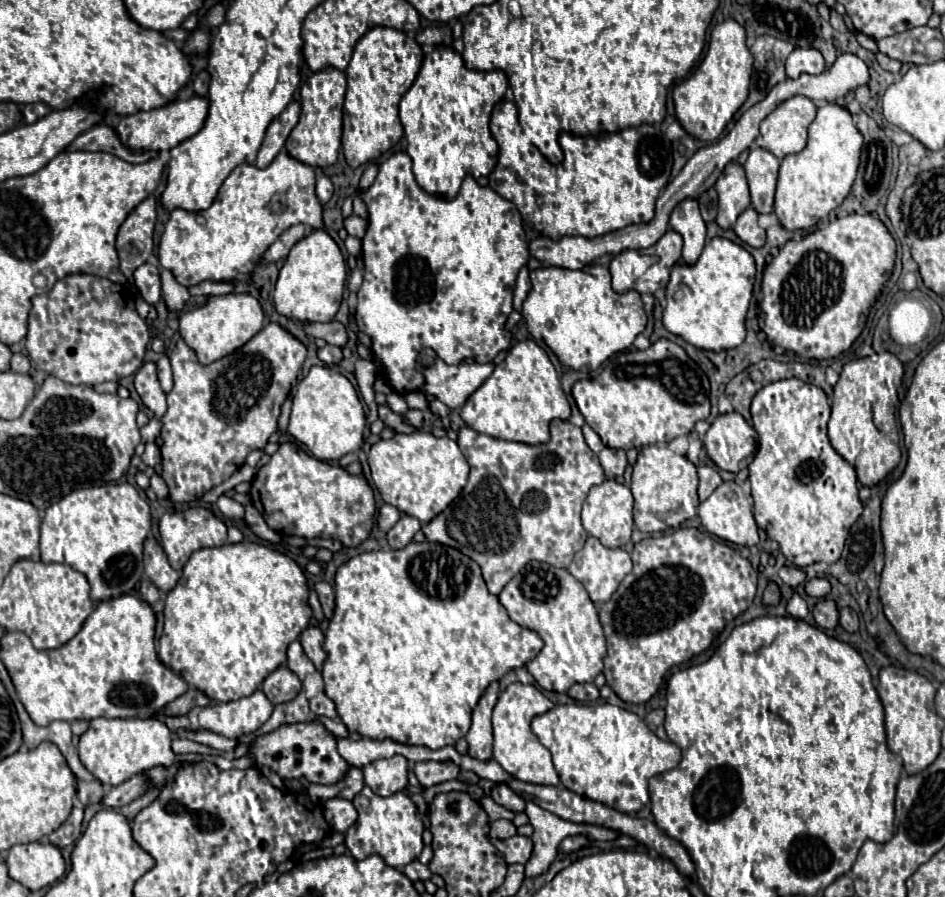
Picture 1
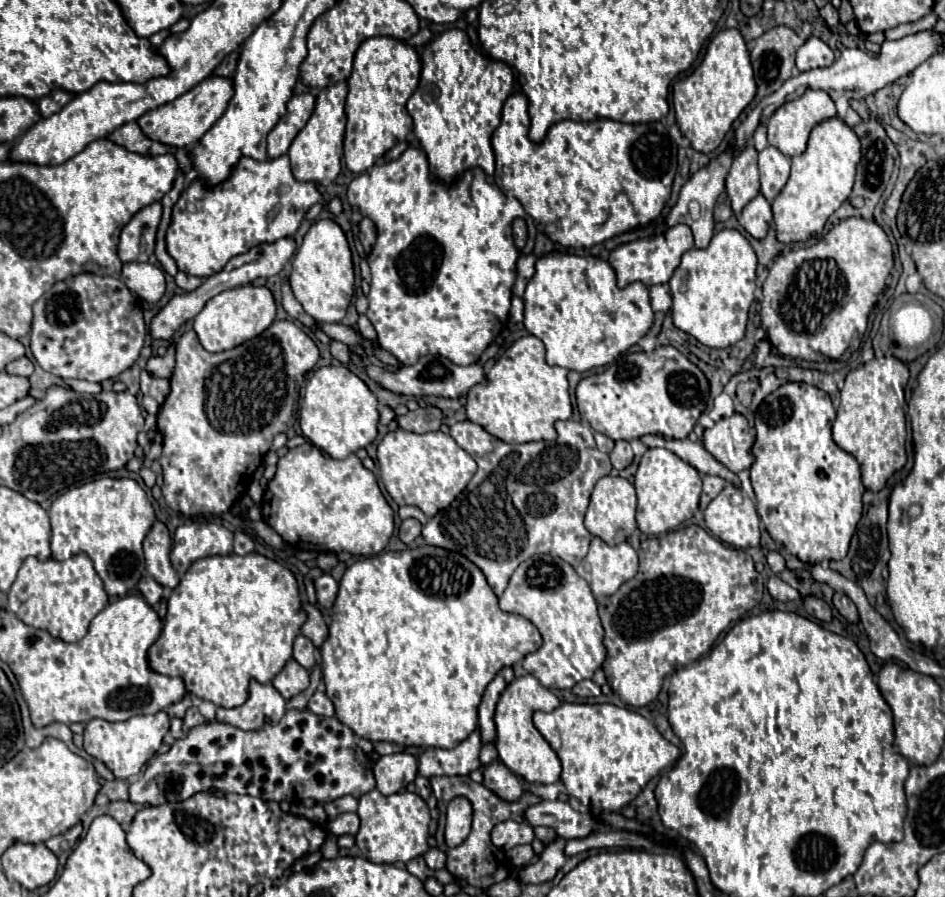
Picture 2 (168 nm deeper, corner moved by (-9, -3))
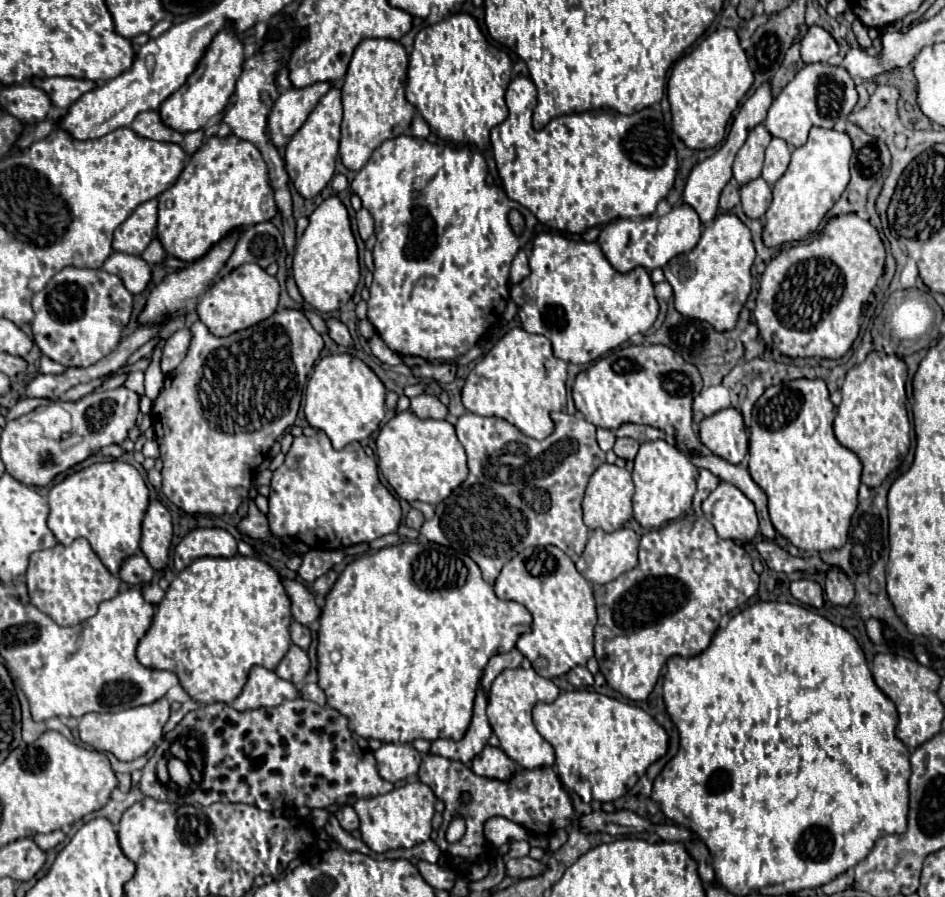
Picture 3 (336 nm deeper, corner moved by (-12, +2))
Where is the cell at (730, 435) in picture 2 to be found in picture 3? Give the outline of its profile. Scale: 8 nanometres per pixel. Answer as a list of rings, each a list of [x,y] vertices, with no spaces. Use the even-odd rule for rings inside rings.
[[[736,408],[720,410],[700,422],[700,442],[720,458],[740,464],[748,454],[748,436],[742,414]]]

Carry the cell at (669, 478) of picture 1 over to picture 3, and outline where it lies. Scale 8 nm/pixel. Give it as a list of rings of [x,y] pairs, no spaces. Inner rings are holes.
[[[666,440],[640,444],[632,470],[632,480],[636,486],[632,508],[636,522],[644,528],[658,528],[668,520],[684,516],[692,506],[692,496],[696,492],[696,478],[698,478],[698,468],[676,446],[668,444]]]

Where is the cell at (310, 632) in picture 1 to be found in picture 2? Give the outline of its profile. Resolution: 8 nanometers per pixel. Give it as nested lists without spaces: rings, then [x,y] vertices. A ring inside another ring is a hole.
[[[305,603],[305,611],[307,611],[307,621],[301,627],[301,633],[307,639],[311,639],[317,649],[321,649],[321,645],[325,643],[325,639],[329,635],[329,629],[327,629],[327,625],[325,625],[325,621],[323,621],[323,617],[321,617],[321,613],[319,613],[317,607]]]

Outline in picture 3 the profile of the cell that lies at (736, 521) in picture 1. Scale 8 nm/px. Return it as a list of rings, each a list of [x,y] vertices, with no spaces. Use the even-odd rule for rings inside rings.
[[[720,482],[718,488],[710,492],[702,502],[702,512],[720,538],[752,540],[758,532],[754,504],[728,482]]]

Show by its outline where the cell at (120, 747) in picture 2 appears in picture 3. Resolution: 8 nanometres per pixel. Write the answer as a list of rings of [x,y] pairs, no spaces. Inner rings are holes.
[[[160,698],[152,704],[128,708],[114,714],[84,714],[78,722],[80,740],[88,746],[92,746],[98,752],[112,752],[118,760],[134,760],[138,756],[144,756],[160,738],[162,738],[162,726],[166,724],[170,716],[170,702],[166,698]]]

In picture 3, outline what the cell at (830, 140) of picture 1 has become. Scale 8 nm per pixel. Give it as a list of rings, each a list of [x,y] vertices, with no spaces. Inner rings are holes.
[[[812,128],[808,142],[792,152],[788,170],[772,188],[774,200],[764,214],[766,222],[762,232],[762,242],[766,246],[774,248],[786,242],[798,242],[818,228],[820,220],[842,196],[850,180],[848,170],[850,156],[852,156],[852,140],[848,138],[846,132]]]

